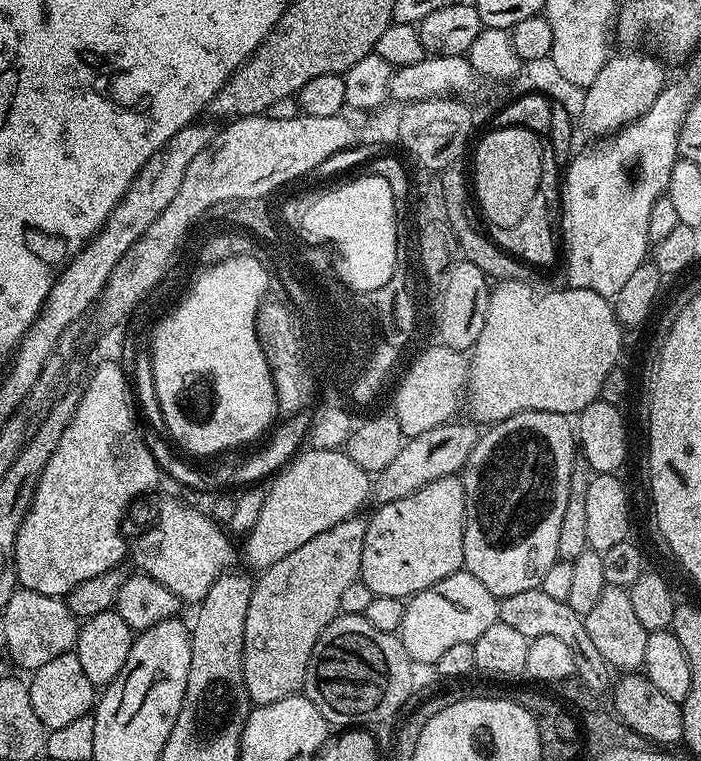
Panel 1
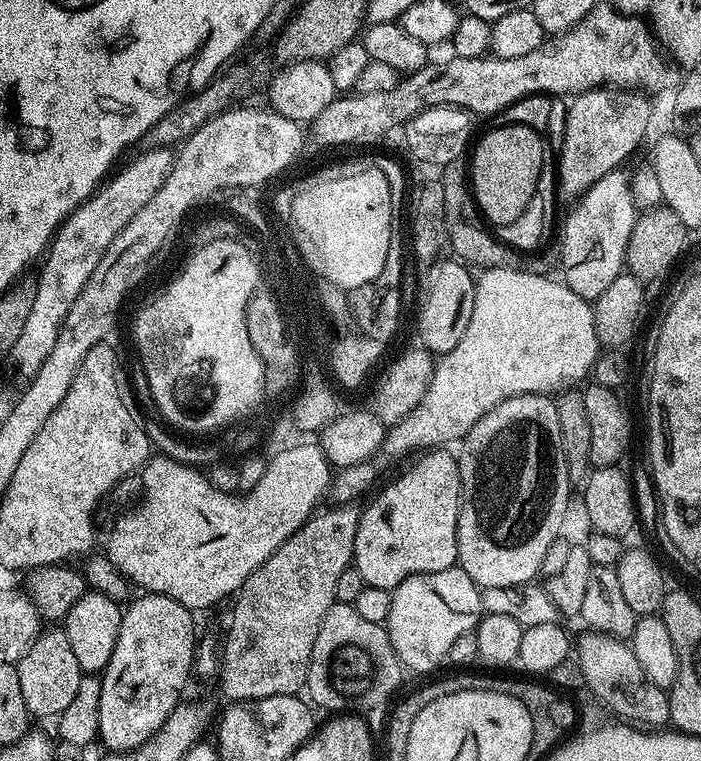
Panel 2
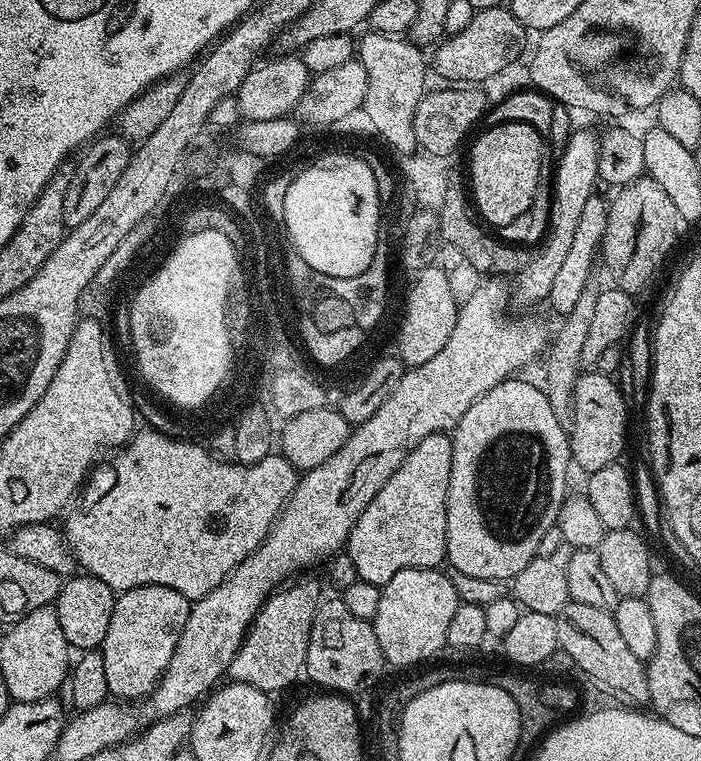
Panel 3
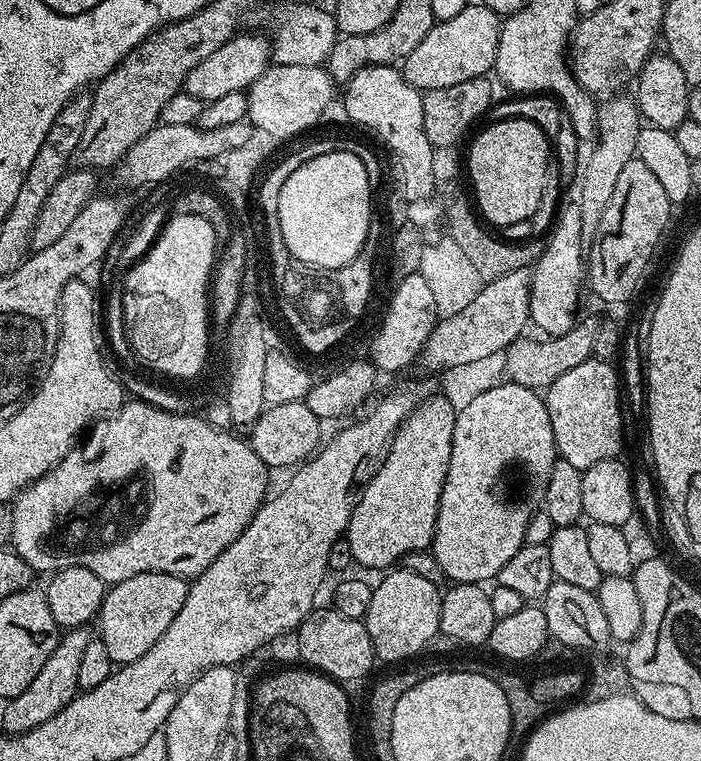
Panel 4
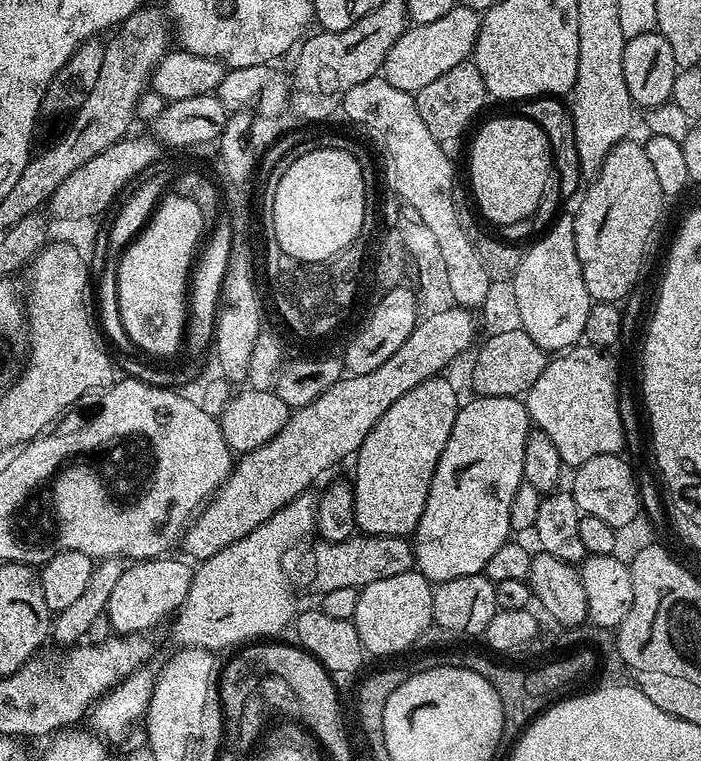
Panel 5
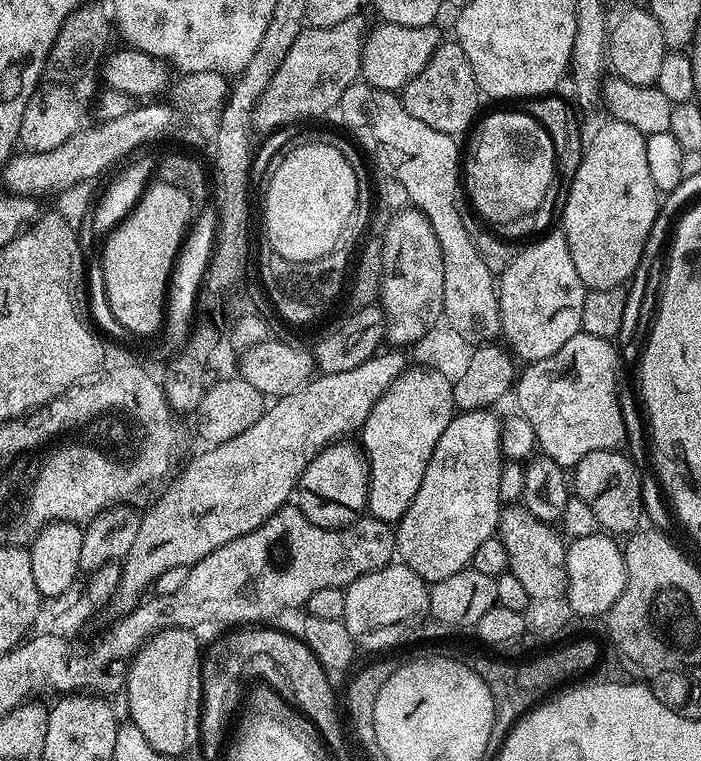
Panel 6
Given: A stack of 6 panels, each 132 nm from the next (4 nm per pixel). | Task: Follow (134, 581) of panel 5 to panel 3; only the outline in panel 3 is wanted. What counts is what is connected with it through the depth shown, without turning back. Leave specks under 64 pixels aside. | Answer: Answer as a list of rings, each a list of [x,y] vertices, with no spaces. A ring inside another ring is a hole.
[[[138,586],[117,595],[102,645],[109,697],[136,702],[156,689],[178,646],[178,638],[182,638],[191,609],[189,600],[178,590],[170,590],[170,586]]]

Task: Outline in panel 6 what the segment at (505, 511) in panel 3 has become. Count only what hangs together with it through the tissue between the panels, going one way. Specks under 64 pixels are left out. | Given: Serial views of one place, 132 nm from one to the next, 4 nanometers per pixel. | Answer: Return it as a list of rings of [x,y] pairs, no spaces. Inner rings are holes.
[[[485,410],[482,412],[460,412],[452,417],[450,426],[442,430],[442,438],[438,438],[438,446],[434,446],[434,454],[430,454],[430,462],[426,466],[426,475],[422,478],[422,486],[418,486],[418,494],[414,494],[414,502],[402,514],[402,518],[397,520],[394,527],[396,530],[396,554],[399,563],[405,564],[414,574],[418,574],[429,585],[442,582],[442,578],[450,578],[450,574],[458,574],[461,570],[471,565],[474,554],[486,538],[497,535],[500,527],[500,514],[502,503],[499,498],[499,474],[501,471],[502,457],[500,455],[500,420],[495,416],[495,411]]]

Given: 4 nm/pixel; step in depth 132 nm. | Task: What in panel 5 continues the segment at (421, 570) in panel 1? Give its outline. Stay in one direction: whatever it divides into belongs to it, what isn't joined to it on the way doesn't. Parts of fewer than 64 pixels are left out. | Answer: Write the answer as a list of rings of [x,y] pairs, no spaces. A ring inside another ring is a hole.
[[[443,375],[431,376],[426,382],[418,382],[418,386],[414,386],[414,390],[402,394],[402,398],[398,398],[398,402],[394,402],[394,406],[390,406],[390,410],[386,410],[386,414],[382,414],[382,418],[378,418],[378,422],[370,430],[370,434],[366,434],[366,442],[362,442],[362,446],[354,454],[356,480],[351,481],[352,493],[354,494],[354,514],[356,515],[357,529],[363,535],[411,537],[415,533],[418,518],[422,518],[422,510],[426,510],[426,498],[430,494],[430,482],[434,478],[438,458],[442,454],[442,450],[446,450],[446,438],[450,438],[450,430],[454,430],[454,418],[460,412],[460,406],[461,404],[454,394],[453,387],[450,386],[445,377]]]

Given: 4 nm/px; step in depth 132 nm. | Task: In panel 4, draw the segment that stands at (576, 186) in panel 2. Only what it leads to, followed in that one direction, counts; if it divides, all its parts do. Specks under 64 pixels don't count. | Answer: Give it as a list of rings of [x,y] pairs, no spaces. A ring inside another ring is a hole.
[[[519,268],[510,274],[502,274],[502,278],[487,281],[478,298],[474,298],[466,310],[437,319],[426,346],[420,351],[418,364],[428,372],[440,374],[450,367],[499,357],[525,335],[524,327],[529,327],[531,283],[532,273],[528,268]]]

